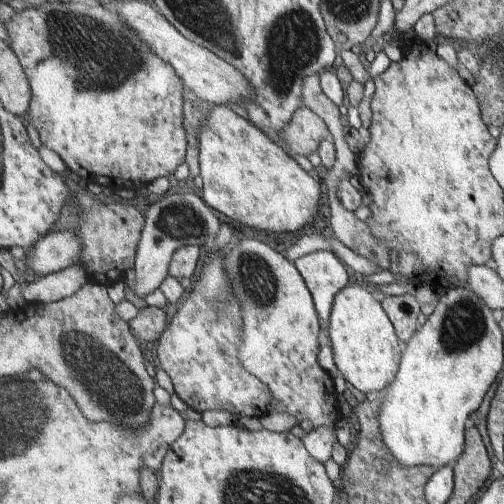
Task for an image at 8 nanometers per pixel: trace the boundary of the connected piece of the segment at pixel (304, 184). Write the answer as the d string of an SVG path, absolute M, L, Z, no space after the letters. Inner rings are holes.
M215 105L200 132L200 164L203 188L201 195L206 203L222 212L226 220L249 224L267 232L297 232L307 224L321 224L321 184L293 157L241 111L227 105Z

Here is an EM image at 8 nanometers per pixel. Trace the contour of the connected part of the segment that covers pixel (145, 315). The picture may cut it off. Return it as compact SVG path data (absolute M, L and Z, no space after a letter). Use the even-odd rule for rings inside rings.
M147 307L141 308L141 312L137 318L129 322L132 331L140 342L155 342L160 340L167 325L167 312L163 307Z

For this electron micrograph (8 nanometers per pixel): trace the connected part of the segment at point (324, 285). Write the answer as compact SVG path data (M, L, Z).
M319 251L294 262L310 287L318 315L328 323L339 292L349 286L349 272L332 251Z

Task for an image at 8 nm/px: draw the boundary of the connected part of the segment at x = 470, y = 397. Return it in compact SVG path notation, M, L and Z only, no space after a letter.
M465 286L447 289L441 294L425 323L405 343L399 370L382 392L380 425L384 445L390 452L390 458L397 459L400 465L427 465L435 470L453 464L461 454L461 448L464 448L463 428L469 410L478 409L483 395L503 366L503 336L491 316L491 308Z

